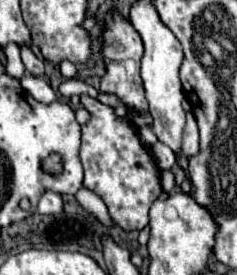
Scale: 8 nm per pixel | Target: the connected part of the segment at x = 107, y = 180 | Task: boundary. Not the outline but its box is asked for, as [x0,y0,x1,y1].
[79,96,161,230]

